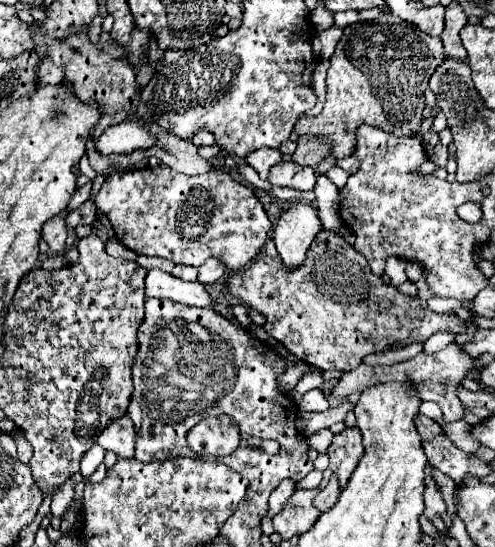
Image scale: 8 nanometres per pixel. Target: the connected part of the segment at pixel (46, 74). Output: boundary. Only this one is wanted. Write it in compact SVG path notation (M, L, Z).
M43 56L43 62L39 64L37 76L39 76L39 84L59 84L65 80L63 68L55 66L47 56Z

